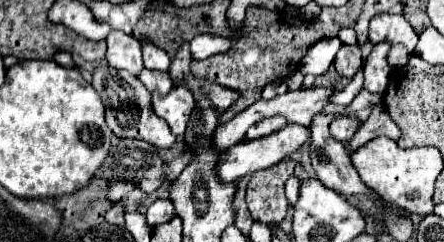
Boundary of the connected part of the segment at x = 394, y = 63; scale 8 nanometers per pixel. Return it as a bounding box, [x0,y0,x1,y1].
[388,44,410,69]

